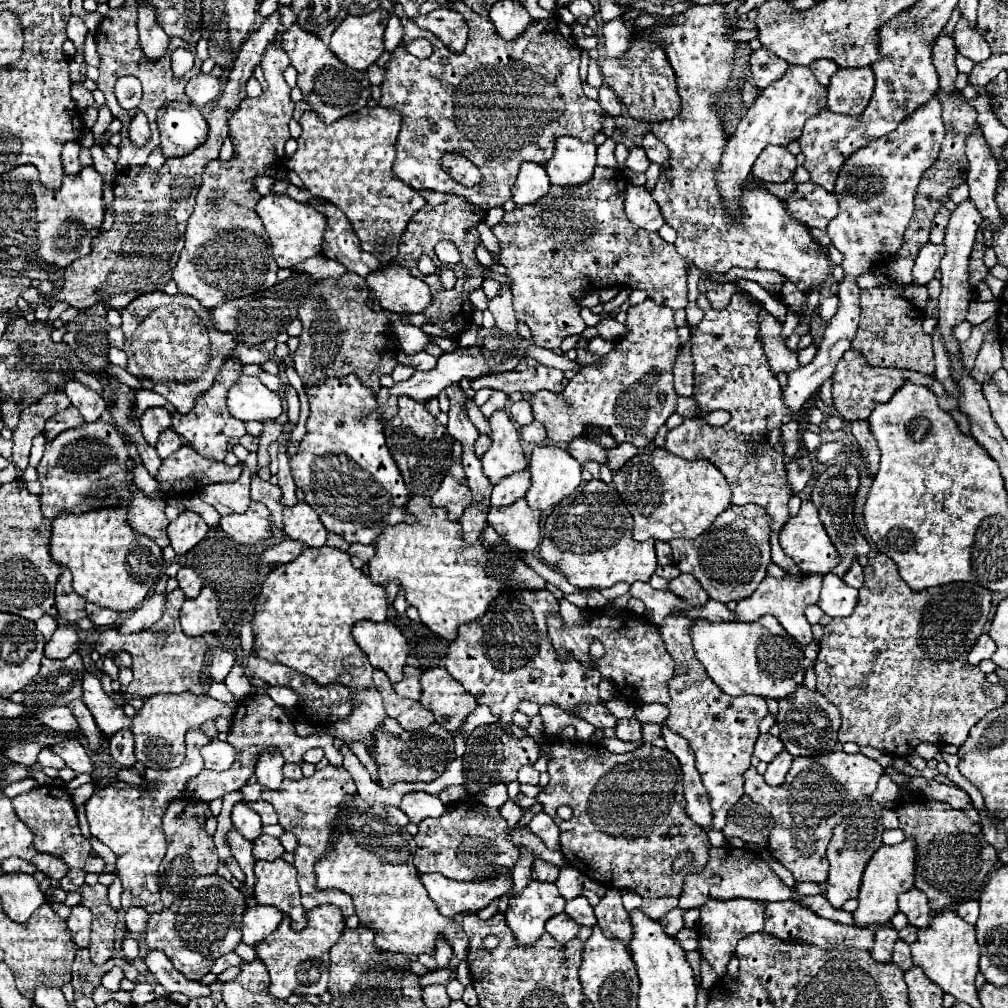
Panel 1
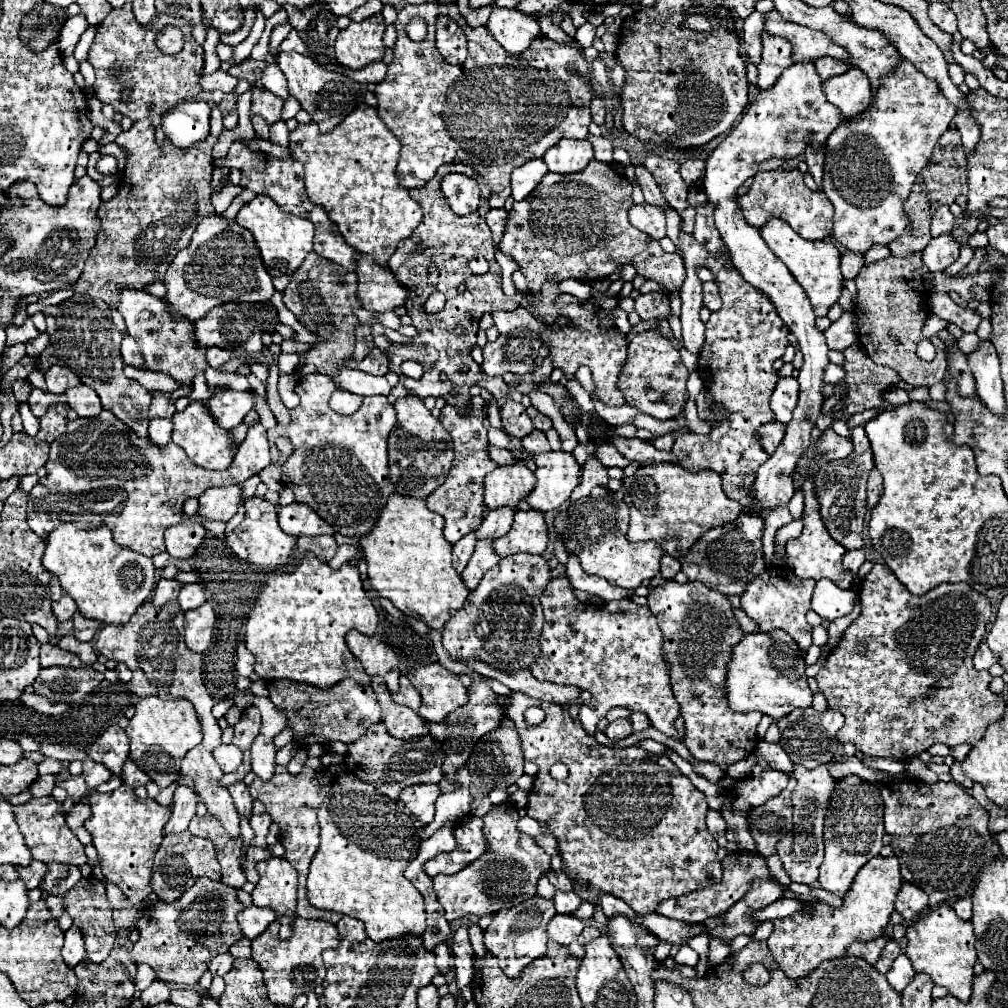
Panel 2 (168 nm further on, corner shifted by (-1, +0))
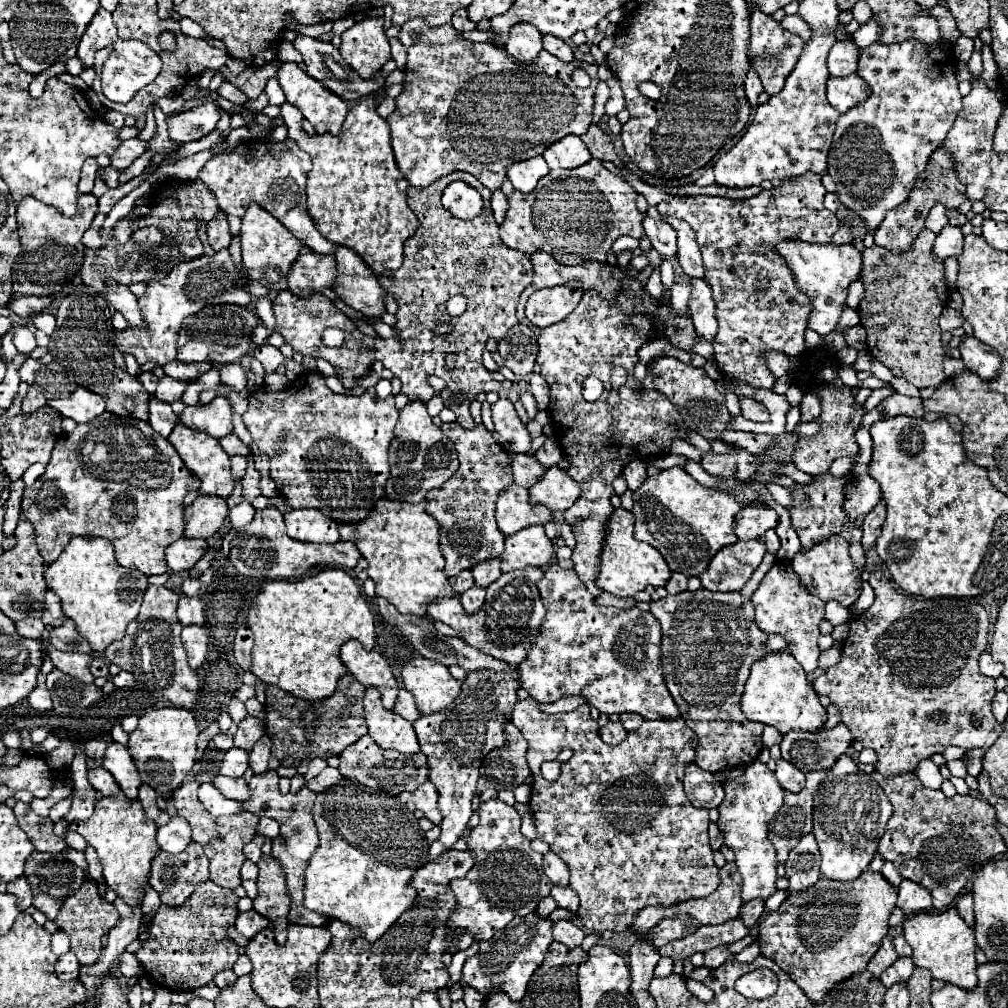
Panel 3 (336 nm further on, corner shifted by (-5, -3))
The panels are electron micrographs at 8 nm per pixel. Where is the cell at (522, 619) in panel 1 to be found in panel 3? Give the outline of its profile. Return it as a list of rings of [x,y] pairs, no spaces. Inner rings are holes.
[[[526,567],[526,569],[512,571],[512,573],[504,573],[498,581],[494,581],[488,587],[484,607],[476,615],[466,615],[456,597],[450,597],[450,599],[444,597],[444,599],[432,601],[426,615],[432,621],[442,621],[450,625],[454,631],[462,633],[462,639],[468,645],[480,649],[482,653],[488,653],[494,659],[518,665],[526,659],[540,631],[540,623],[546,615],[546,609],[542,605],[542,599],[536,587],[538,579],[542,577],[544,577],[544,571],[540,567]]]

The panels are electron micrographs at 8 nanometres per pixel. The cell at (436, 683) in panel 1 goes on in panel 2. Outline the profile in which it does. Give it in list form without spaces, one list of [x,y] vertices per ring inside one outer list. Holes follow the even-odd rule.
[[[438,662],[436,664],[428,664],[428,666],[420,666],[420,668],[412,668],[408,676],[410,676],[412,686],[422,696],[420,716],[426,718],[428,722],[442,722],[442,718],[446,718],[446,714],[450,714],[450,710],[456,710],[458,706],[464,706],[466,704],[468,690],[460,682],[460,676],[454,674],[454,672],[450,672],[450,670],[446,670]]]

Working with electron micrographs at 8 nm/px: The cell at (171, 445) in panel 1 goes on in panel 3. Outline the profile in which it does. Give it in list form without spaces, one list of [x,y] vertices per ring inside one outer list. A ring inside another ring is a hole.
[[[152,397],[148,403],[148,421],[156,433],[160,433],[162,437],[168,437],[172,433],[174,425],[178,423],[178,417],[174,415],[170,405]]]

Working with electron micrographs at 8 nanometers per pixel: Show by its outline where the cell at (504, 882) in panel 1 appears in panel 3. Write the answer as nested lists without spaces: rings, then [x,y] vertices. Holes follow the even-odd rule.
[[[490,799],[480,803],[478,815],[480,823],[466,837],[476,861],[464,879],[450,883],[458,905],[448,927],[450,932],[468,931],[476,941],[482,941],[490,939],[494,931],[504,929],[514,917],[534,913],[540,899],[550,895],[554,883],[550,883],[542,871],[542,855],[532,851],[530,839],[520,833],[520,815],[514,807],[500,799]]]

